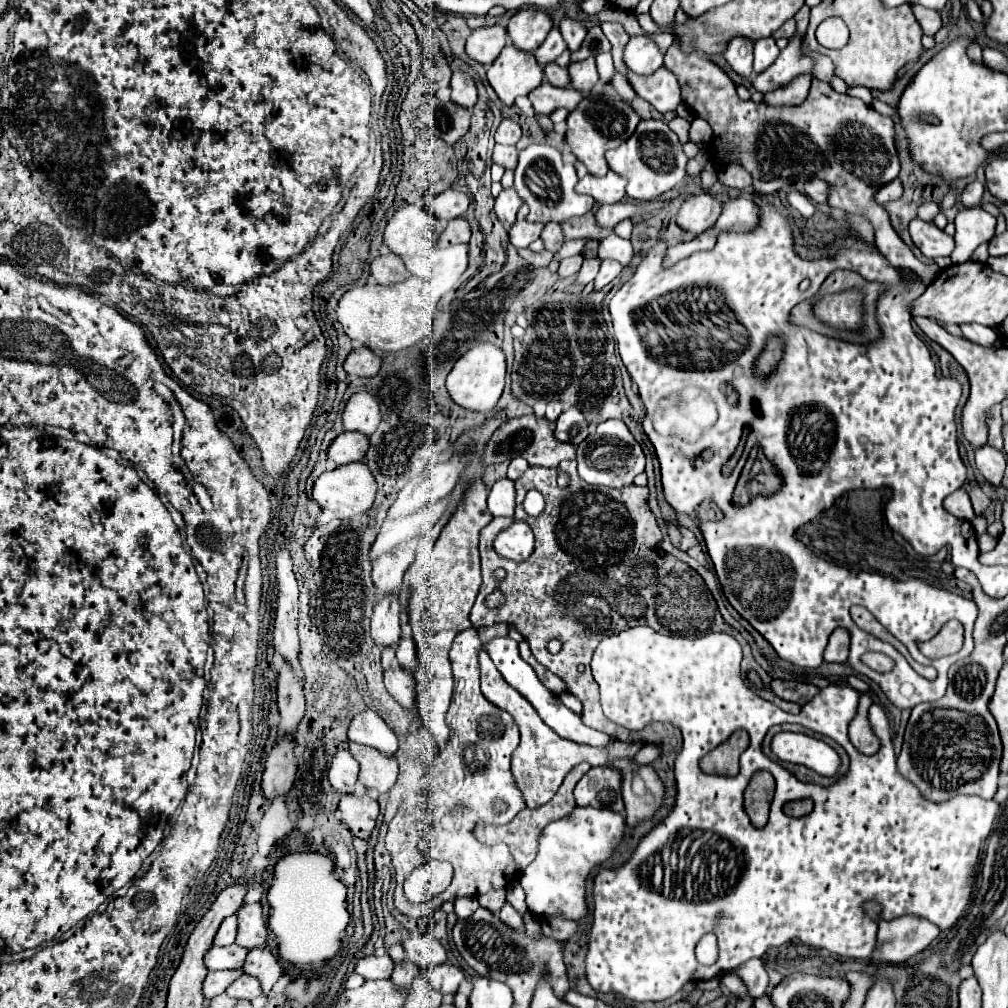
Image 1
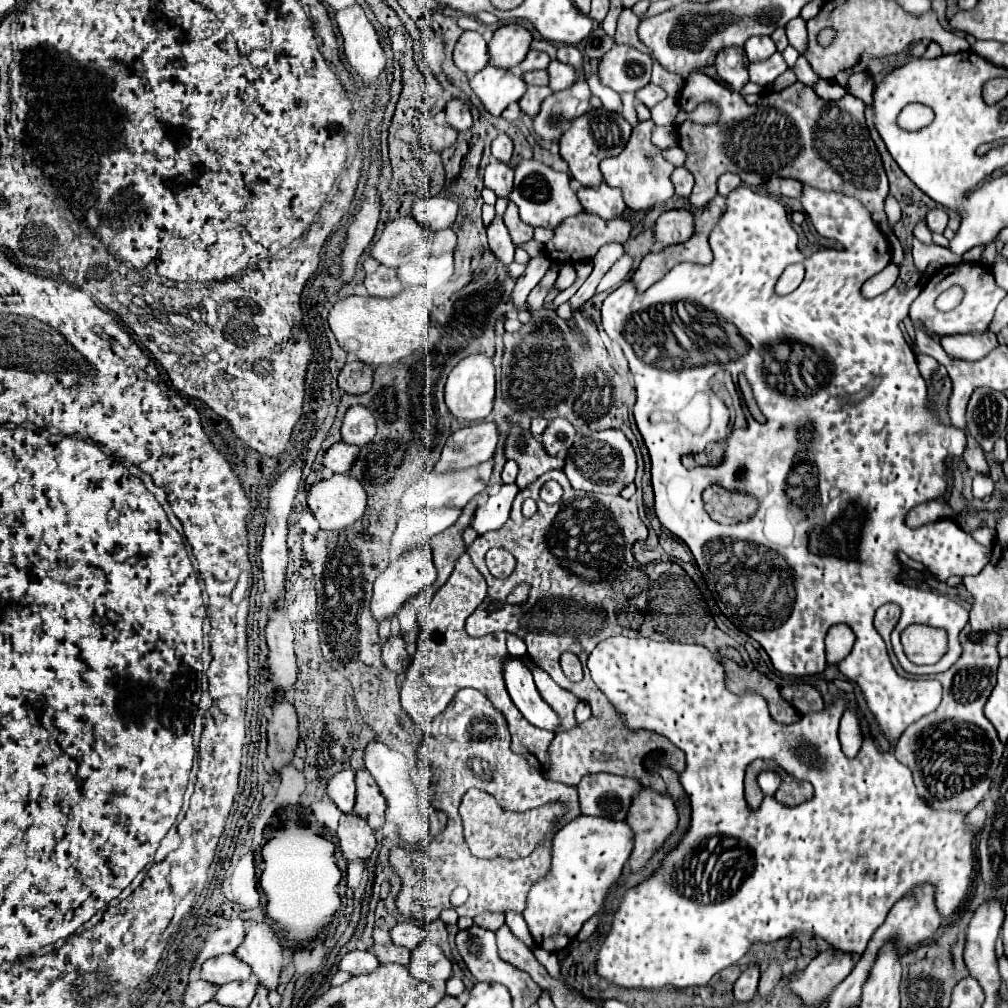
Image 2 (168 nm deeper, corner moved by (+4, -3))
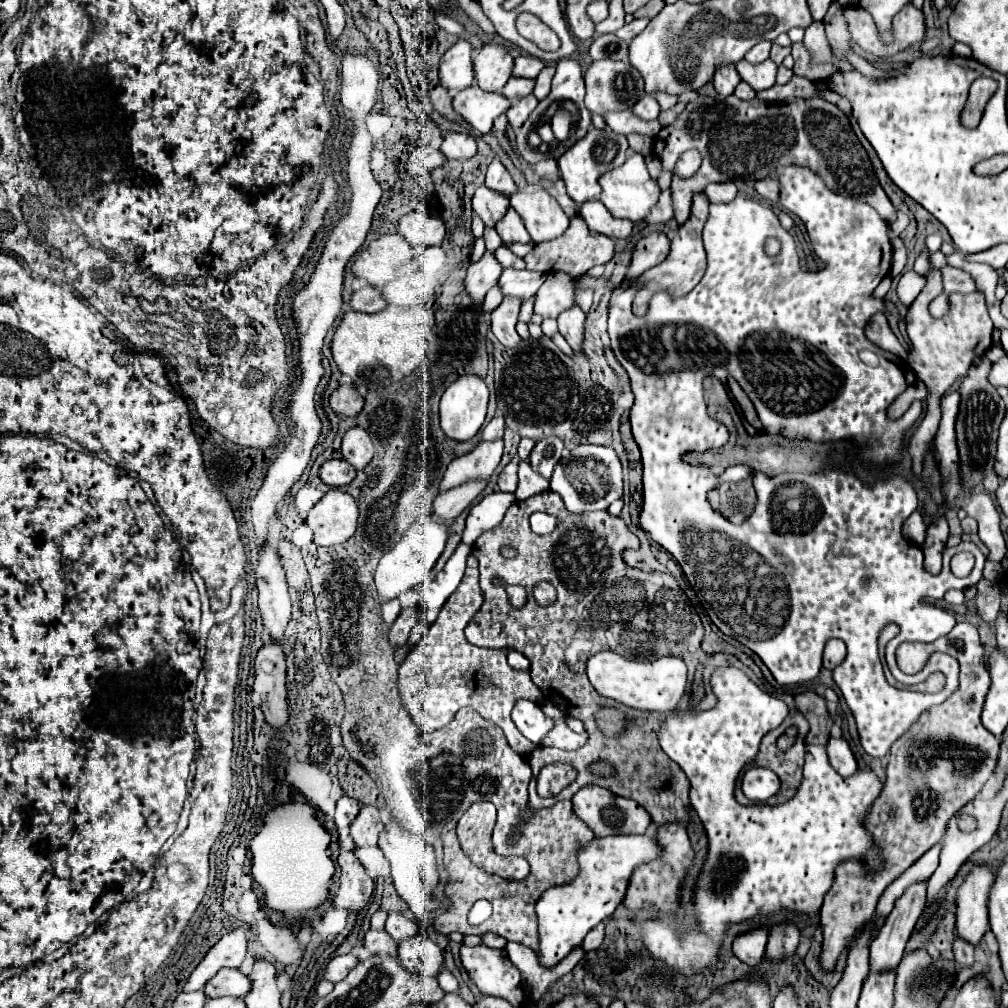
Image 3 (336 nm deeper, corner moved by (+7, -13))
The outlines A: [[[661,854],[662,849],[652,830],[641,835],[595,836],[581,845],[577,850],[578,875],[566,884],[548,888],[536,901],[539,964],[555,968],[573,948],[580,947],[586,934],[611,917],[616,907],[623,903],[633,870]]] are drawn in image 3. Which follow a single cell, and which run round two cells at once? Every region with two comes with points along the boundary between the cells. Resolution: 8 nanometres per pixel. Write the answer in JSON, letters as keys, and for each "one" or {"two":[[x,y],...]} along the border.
{"A":"one"}

